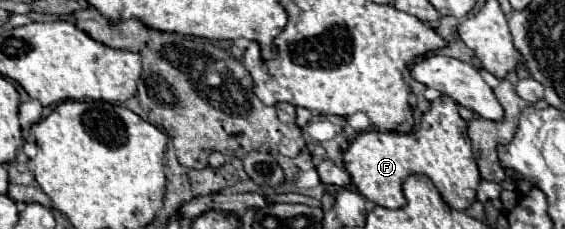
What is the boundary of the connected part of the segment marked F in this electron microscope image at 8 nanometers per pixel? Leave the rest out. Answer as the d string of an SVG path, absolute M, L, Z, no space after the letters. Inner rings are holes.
M445 95L431 101L429 109L421 117L417 131L381 133L377 129L371 129L359 133L343 153L343 163L347 173L351 175L353 185L363 197L389 209L403 207L401 185L413 173L427 175L441 193L443 201L457 211L467 209L475 201L475 189L481 181L471 153L471 141L467 137L465 121L457 113L457 103Z

